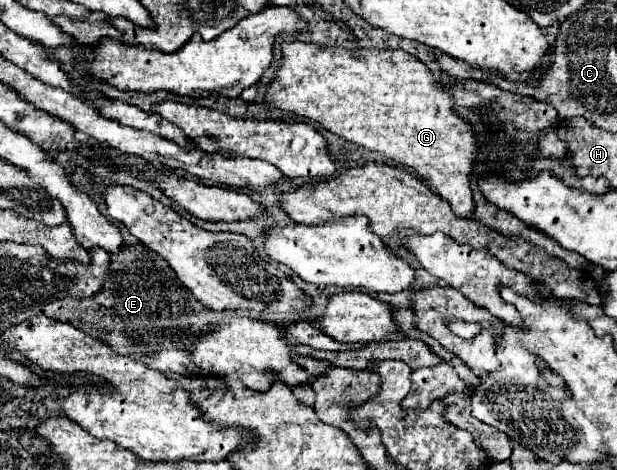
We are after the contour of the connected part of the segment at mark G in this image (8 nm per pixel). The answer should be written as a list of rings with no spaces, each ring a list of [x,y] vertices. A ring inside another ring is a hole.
[[[282,42],[280,68],[266,88],[266,104],[276,106],[284,112],[304,116],[312,122],[322,124],[332,134],[350,140],[366,150],[380,152],[414,170],[420,178],[428,180],[438,194],[450,204],[450,208],[460,218],[472,218],[472,190],[470,174],[478,152],[476,134],[472,126],[466,124],[452,110],[452,98],[446,88],[442,88],[428,68],[404,50],[346,50],[346,48],[326,48],[314,42]]]

